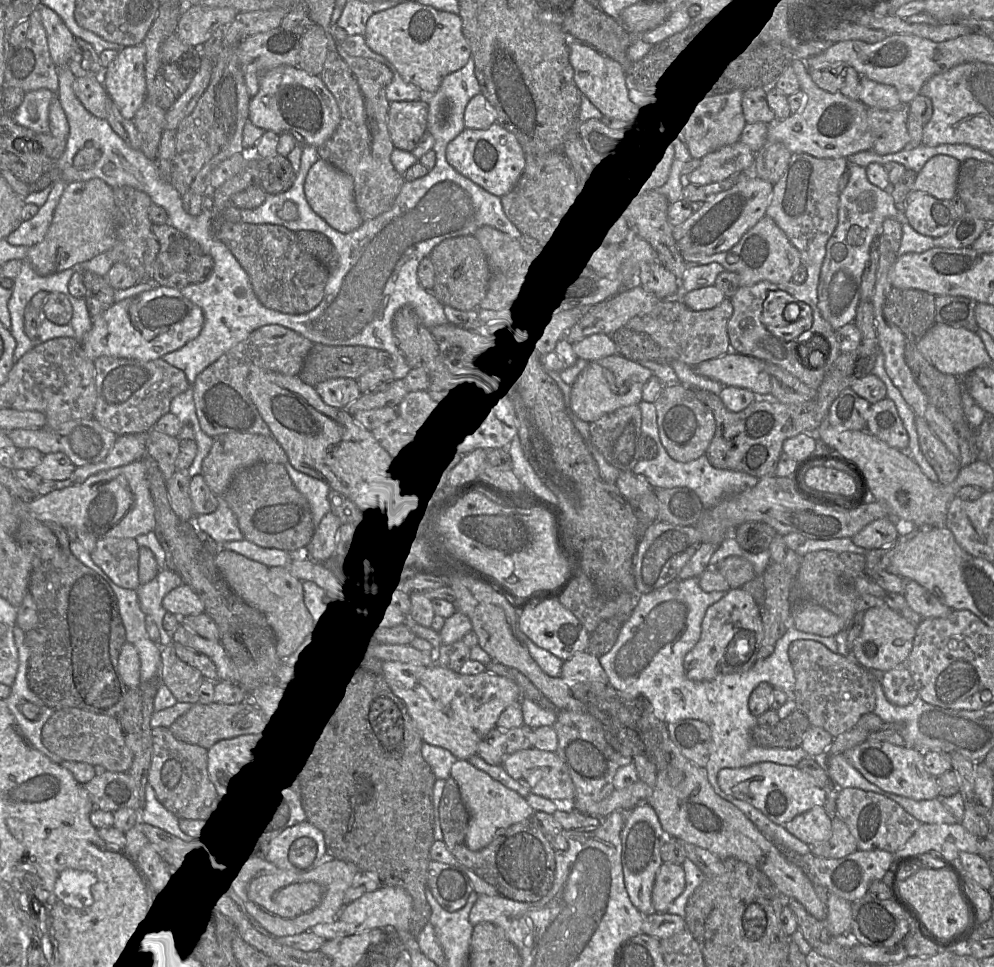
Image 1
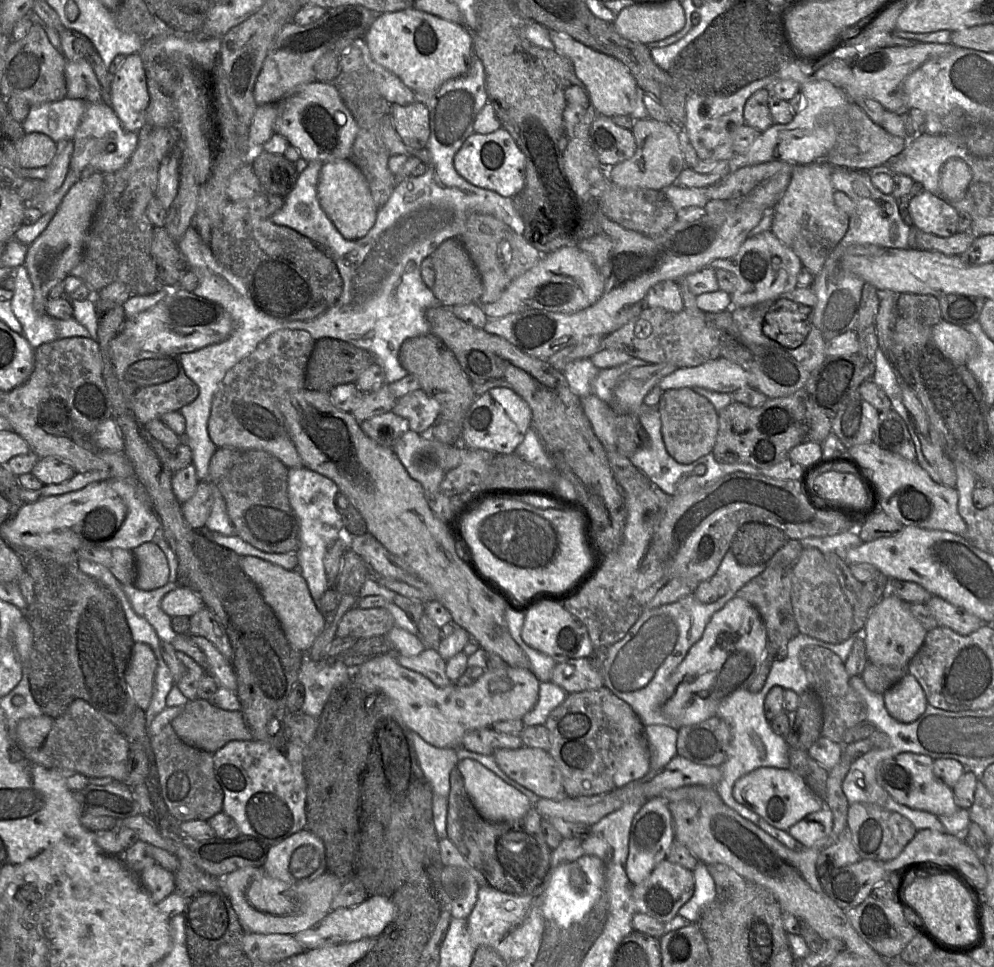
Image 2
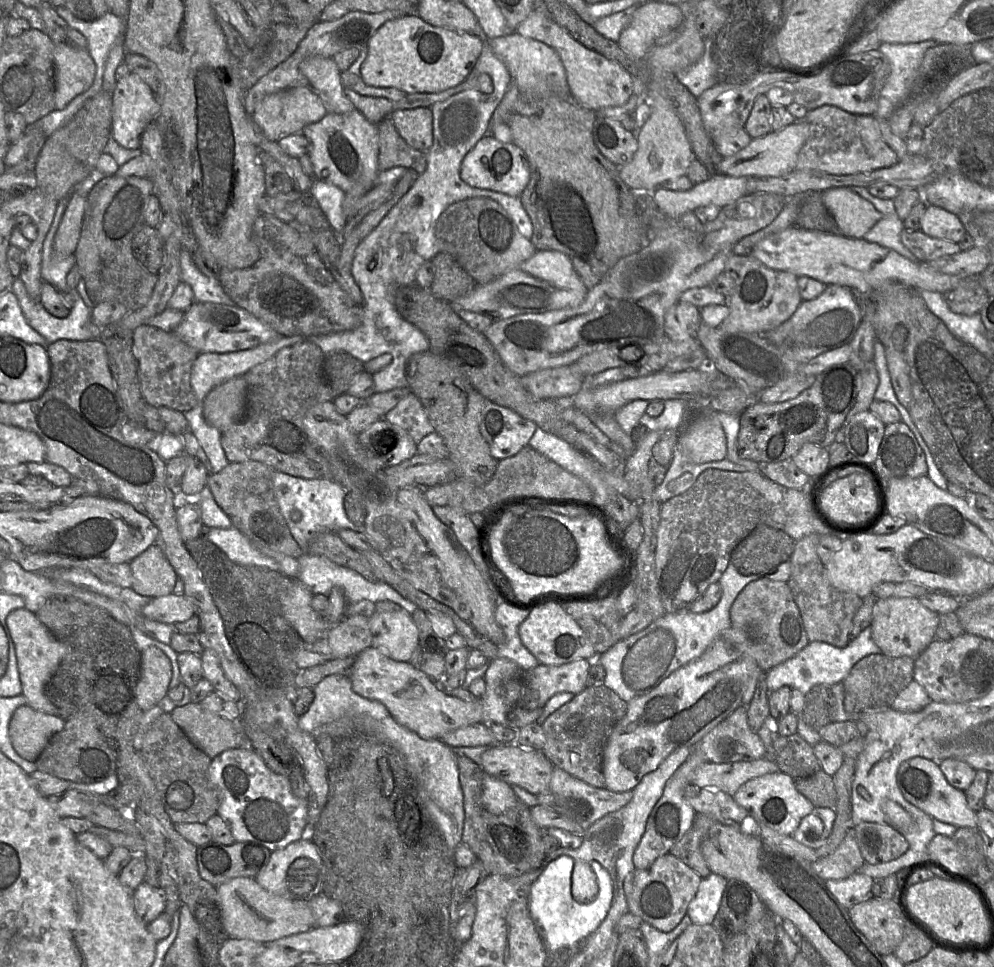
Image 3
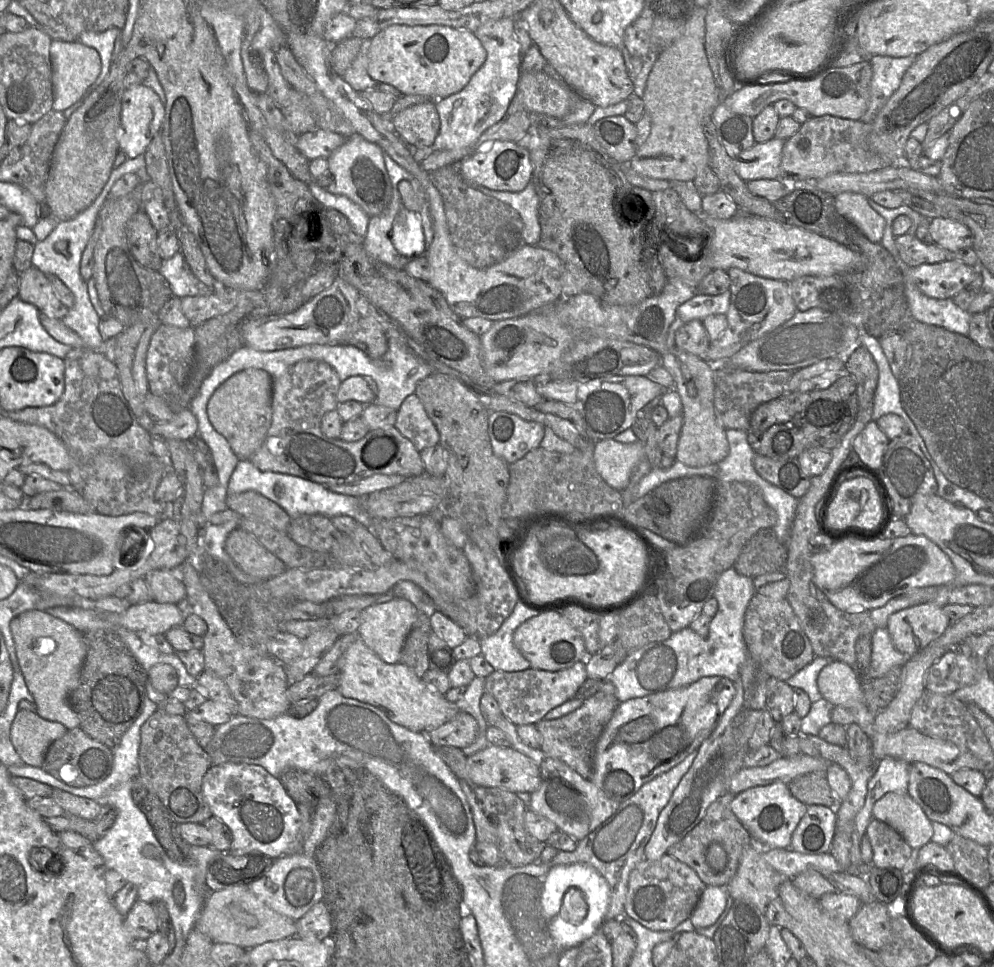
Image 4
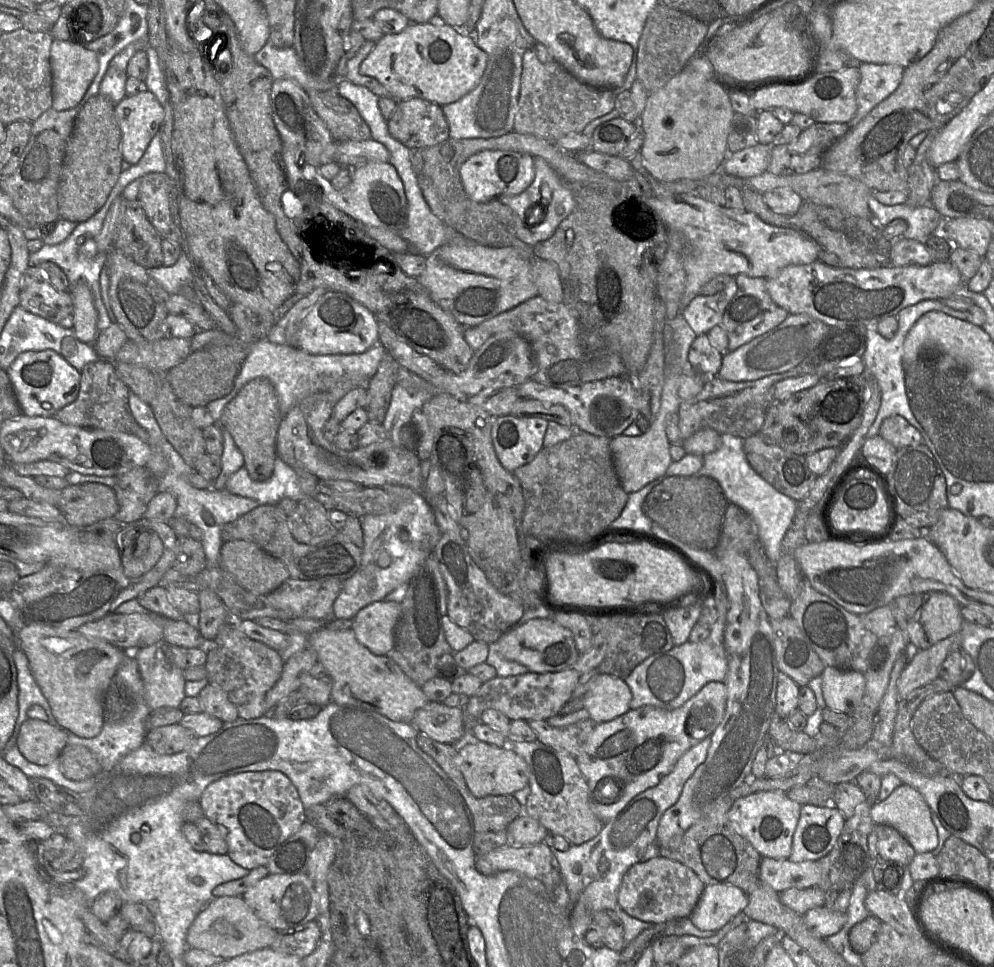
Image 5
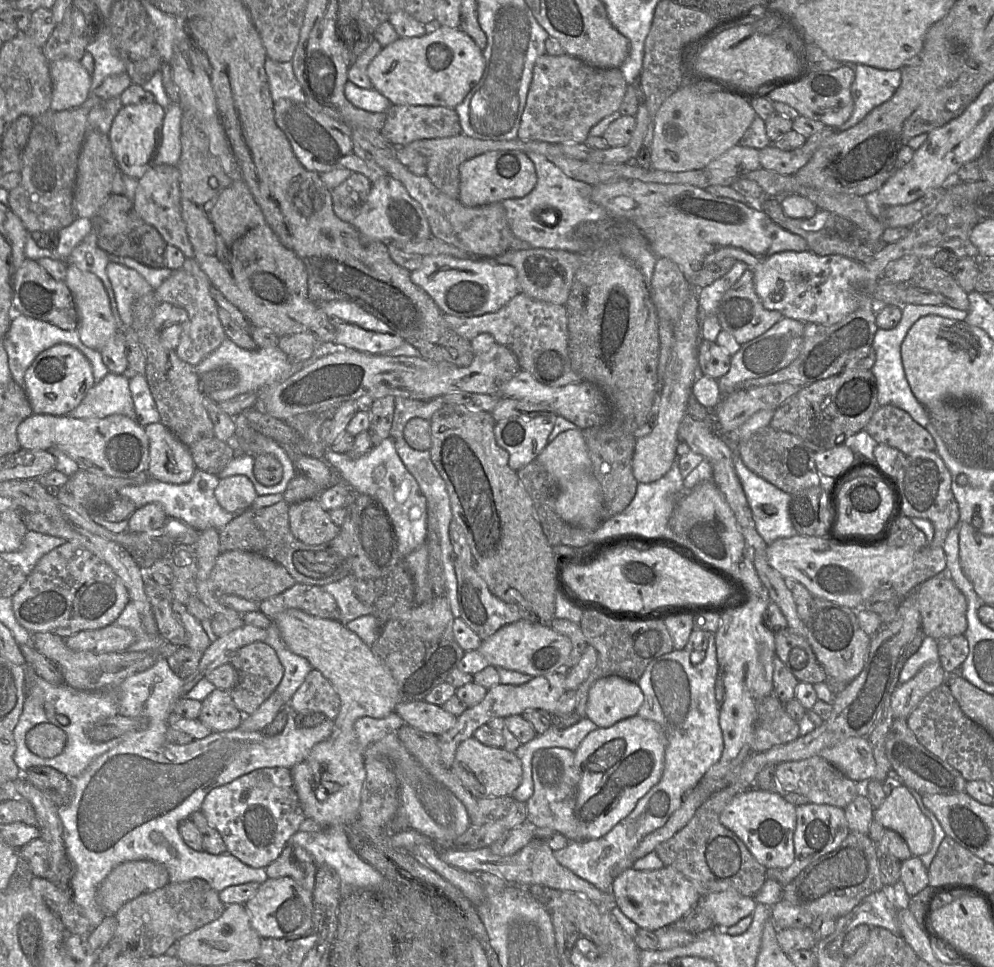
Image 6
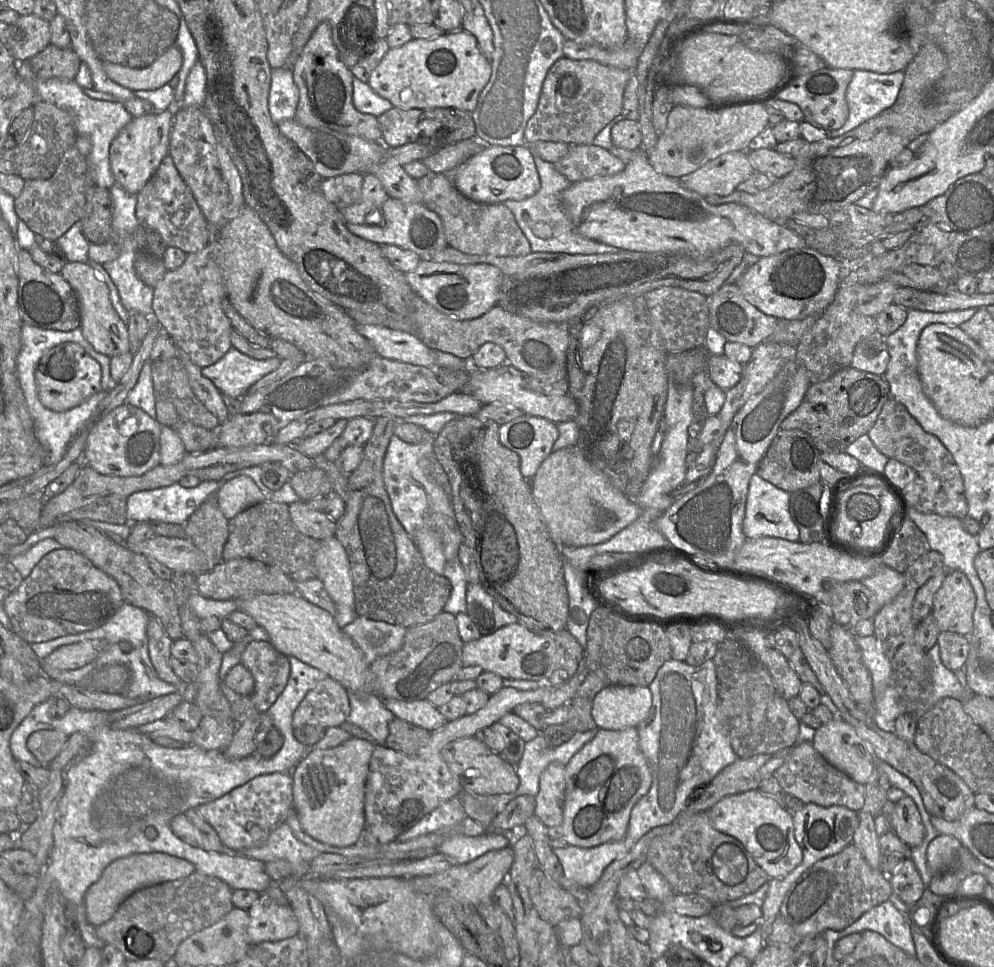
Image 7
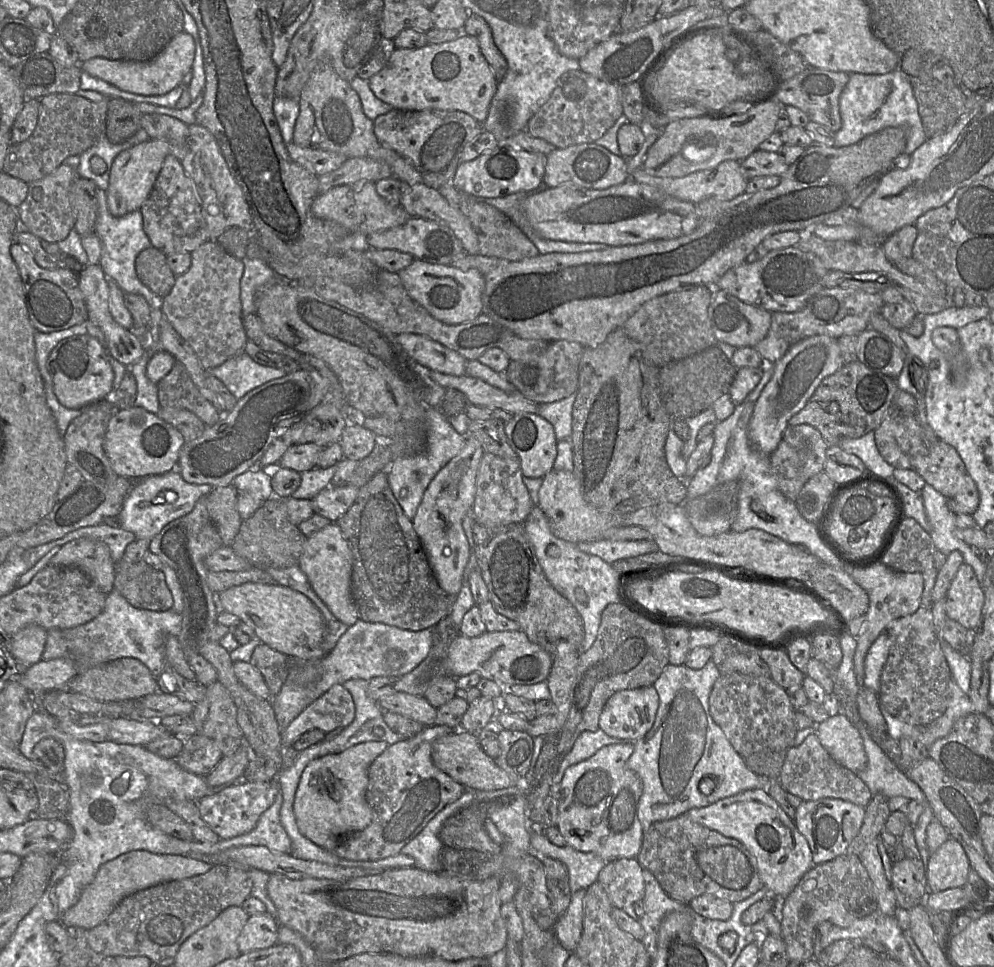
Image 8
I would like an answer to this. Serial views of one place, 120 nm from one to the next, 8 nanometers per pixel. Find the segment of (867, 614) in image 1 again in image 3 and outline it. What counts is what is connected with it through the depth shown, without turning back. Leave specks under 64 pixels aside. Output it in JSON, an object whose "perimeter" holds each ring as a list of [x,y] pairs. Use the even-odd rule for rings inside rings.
{"perimeter":[[[881,598],[874,605],[872,639],[884,655],[916,658],[935,639],[938,625],[939,614],[921,604],[918,598]]]}

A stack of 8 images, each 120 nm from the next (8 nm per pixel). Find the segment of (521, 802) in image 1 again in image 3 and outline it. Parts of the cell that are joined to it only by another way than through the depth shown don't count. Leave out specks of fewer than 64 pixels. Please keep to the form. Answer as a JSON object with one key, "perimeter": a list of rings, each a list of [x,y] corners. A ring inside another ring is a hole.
{"perimeter":[[[483,772],[481,802],[490,813],[500,815],[520,801],[509,784]]]}

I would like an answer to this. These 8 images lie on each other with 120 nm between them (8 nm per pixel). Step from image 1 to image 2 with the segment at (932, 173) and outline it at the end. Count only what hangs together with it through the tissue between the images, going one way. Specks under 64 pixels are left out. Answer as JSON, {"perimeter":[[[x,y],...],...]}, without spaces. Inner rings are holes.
{"perimeter":[[[951,158],[943,165],[939,178],[939,195],[948,202],[961,199],[971,181],[969,166],[961,159]]]}

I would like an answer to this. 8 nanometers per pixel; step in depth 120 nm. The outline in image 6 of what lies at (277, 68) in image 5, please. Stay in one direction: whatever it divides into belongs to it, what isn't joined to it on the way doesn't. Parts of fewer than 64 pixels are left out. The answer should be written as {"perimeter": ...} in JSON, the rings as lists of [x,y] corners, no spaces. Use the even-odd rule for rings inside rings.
{"perimeter":[[[266,57],[264,67],[273,102],[280,99],[290,99],[301,103],[305,102],[306,96],[294,74],[291,61],[277,62]]]}

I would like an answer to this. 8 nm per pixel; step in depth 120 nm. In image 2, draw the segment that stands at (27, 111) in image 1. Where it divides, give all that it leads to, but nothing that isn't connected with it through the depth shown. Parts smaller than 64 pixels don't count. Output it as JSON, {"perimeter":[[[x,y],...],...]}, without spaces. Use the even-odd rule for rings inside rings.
{"perimeter":[[[65,97],[58,102],[49,102],[30,107],[29,114],[21,123],[26,134],[43,133],[56,144],[73,140],[88,103]]]}

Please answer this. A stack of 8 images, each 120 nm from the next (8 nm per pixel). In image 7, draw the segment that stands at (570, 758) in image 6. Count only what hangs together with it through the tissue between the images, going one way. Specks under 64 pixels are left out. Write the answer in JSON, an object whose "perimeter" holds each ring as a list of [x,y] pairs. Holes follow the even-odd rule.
{"perimeter":[[[552,762],[540,775],[539,792],[535,796],[534,815],[547,827],[556,827],[563,821],[566,766]]]}

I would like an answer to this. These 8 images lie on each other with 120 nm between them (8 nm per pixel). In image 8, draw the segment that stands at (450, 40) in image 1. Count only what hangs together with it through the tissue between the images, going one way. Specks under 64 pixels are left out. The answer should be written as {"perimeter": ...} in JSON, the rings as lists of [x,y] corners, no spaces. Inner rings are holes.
{"perimeter":[[[464,35],[442,44],[395,49],[387,64],[369,80],[369,87],[381,101],[400,110],[425,109],[463,111],[483,123],[498,80],[483,56],[478,40]]]}

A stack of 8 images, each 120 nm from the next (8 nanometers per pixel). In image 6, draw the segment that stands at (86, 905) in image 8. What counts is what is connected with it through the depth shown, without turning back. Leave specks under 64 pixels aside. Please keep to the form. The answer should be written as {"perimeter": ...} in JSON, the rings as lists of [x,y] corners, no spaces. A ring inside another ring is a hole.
{"perimeter":[[[151,860],[123,862],[116,865],[101,882],[96,901],[105,914],[114,915],[126,902],[169,882],[168,871],[160,863]]]}

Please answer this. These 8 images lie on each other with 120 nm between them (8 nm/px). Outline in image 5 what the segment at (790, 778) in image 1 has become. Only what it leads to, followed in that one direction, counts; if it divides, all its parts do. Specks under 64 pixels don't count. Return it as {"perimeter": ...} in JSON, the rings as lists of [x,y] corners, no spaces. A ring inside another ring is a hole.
{"perimeter":[[[760,791],[738,798],[729,810],[728,818],[762,857],[788,859],[801,807],[801,804],[791,800],[784,791]]]}

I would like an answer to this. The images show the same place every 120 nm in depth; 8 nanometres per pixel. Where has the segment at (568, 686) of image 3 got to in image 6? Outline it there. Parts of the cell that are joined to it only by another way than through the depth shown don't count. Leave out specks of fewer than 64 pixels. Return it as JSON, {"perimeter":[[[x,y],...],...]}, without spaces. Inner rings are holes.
{"perimeter":[[[558,671],[548,675],[533,677],[524,684],[511,685],[499,683],[487,689],[487,693],[480,703],[467,708],[457,717],[456,723],[451,729],[438,736],[442,764],[446,768],[451,769],[458,745],[472,737],[476,729],[486,725],[493,718],[522,715],[523,712],[529,709],[544,710],[552,714],[558,700],[566,692],[565,678],[566,672]]]}

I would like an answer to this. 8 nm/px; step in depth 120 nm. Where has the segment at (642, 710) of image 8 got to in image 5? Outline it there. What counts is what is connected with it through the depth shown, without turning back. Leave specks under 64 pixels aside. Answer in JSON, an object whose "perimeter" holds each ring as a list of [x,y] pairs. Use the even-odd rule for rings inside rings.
{"perimeter":[[[599,673],[592,688],[584,695],[584,708],[588,711],[590,719],[596,724],[600,724],[611,721],[628,712],[631,700],[631,690],[623,679]]]}

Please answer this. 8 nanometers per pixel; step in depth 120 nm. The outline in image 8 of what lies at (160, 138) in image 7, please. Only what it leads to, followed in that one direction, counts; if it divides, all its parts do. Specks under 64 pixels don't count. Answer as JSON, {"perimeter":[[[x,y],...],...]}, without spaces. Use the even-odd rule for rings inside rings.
{"perimeter":[[[149,139],[118,154],[110,170],[106,191],[108,210],[114,217],[122,217],[141,209],[153,189],[164,159],[169,154],[168,143],[160,139]]]}

